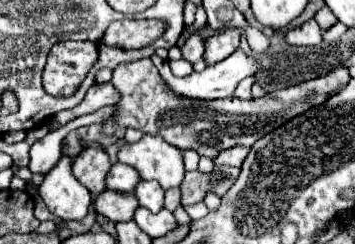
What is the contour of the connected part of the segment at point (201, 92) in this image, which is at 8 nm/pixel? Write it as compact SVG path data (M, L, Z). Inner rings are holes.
M237 49L237 51L235 51L233 55L229 55L227 59L219 61L219 63L215 63L215 65L205 67L201 73L191 73L191 75L187 75L187 77L183 77L183 79L177 79L177 77L173 77L173 73L171 73L171 69L169 69L169 65L167 65L165 59L161 59L161 57L157 57L157 55L151 55L151 59L153 59L155 67L159 69L161 77L165 79L165 83L167 83L177 95L193 97L193 99L221 99L221 97L231 97L231 95L235 93L235 87L239 85L239 81L245 79L245 77L253 77L253 75L259 71L259 67L261 67L261 63L259 63L255 57L251 57L251 55L247 55L245 51Z

